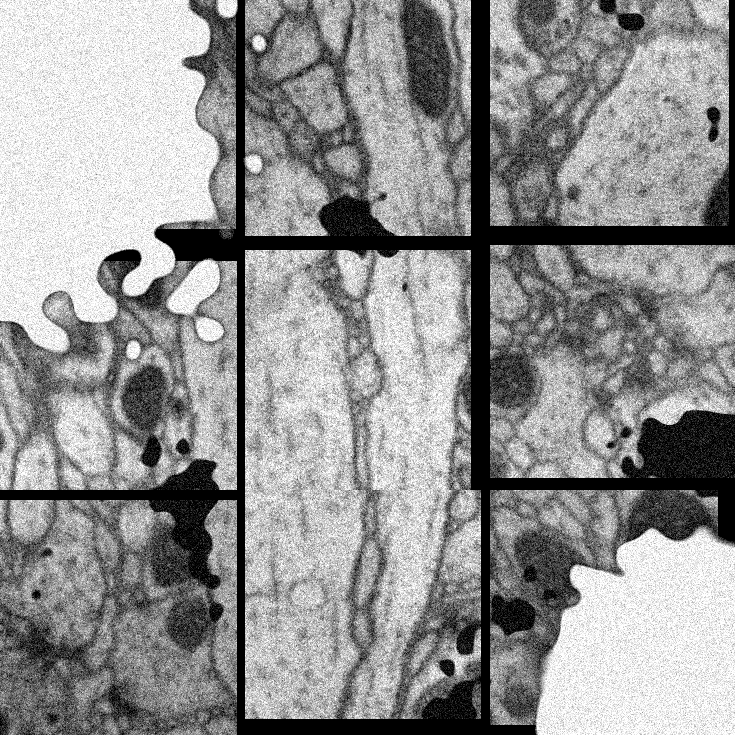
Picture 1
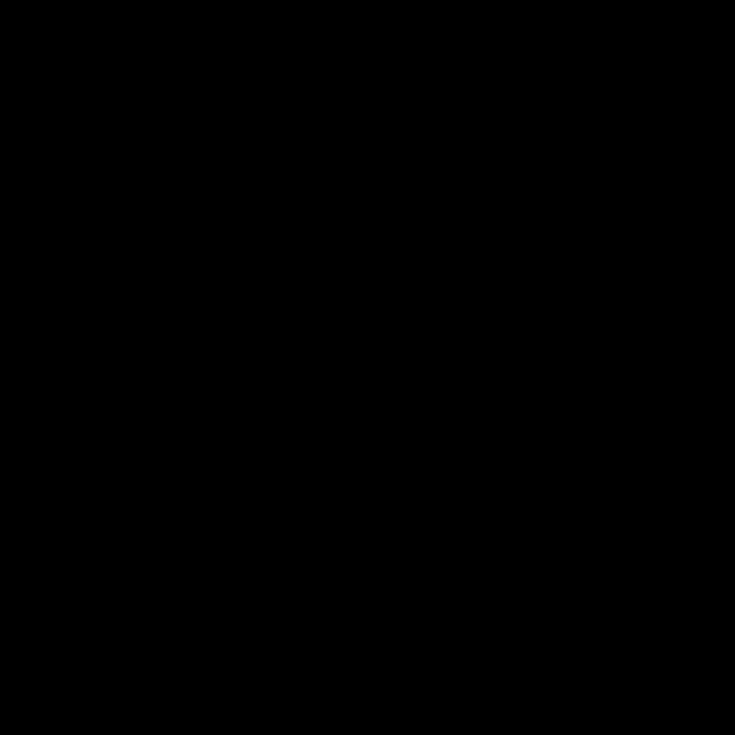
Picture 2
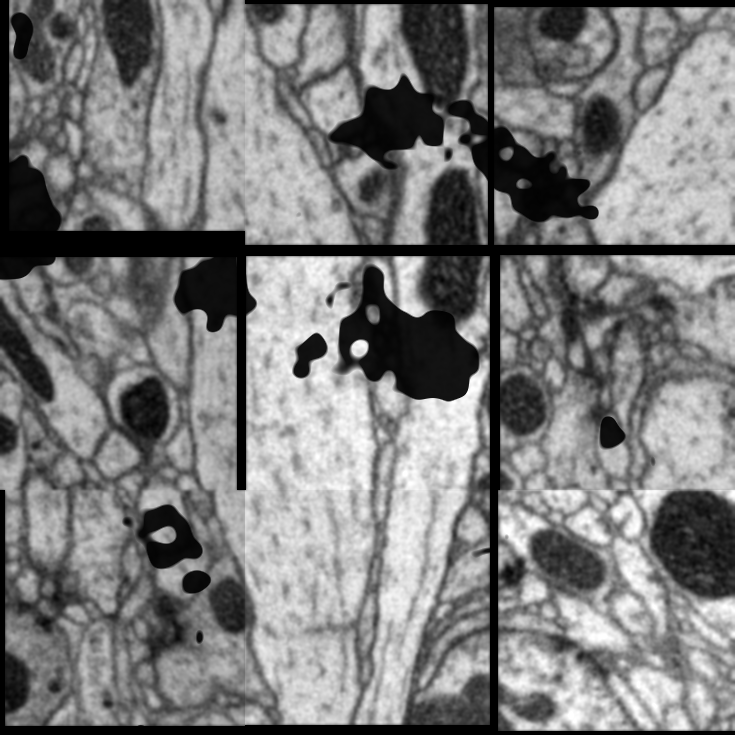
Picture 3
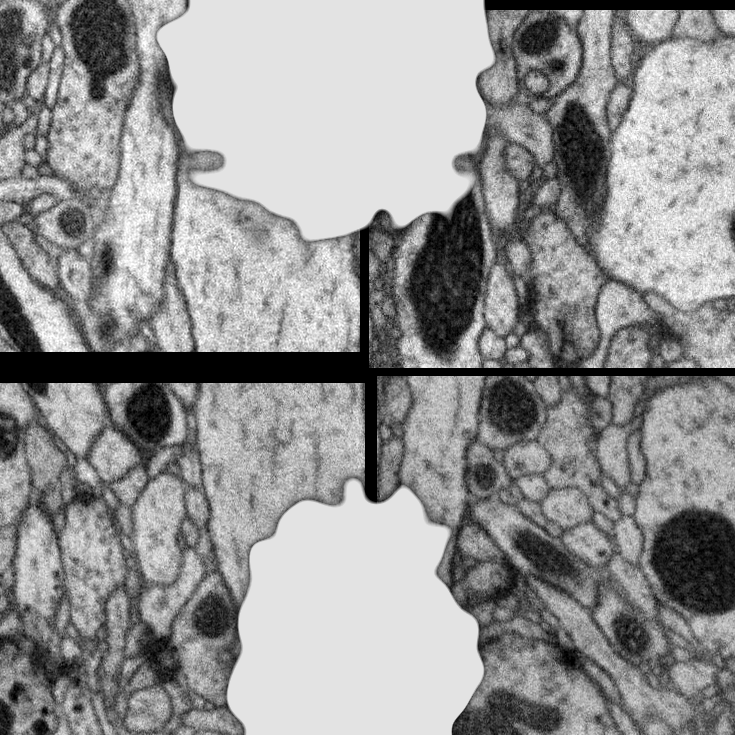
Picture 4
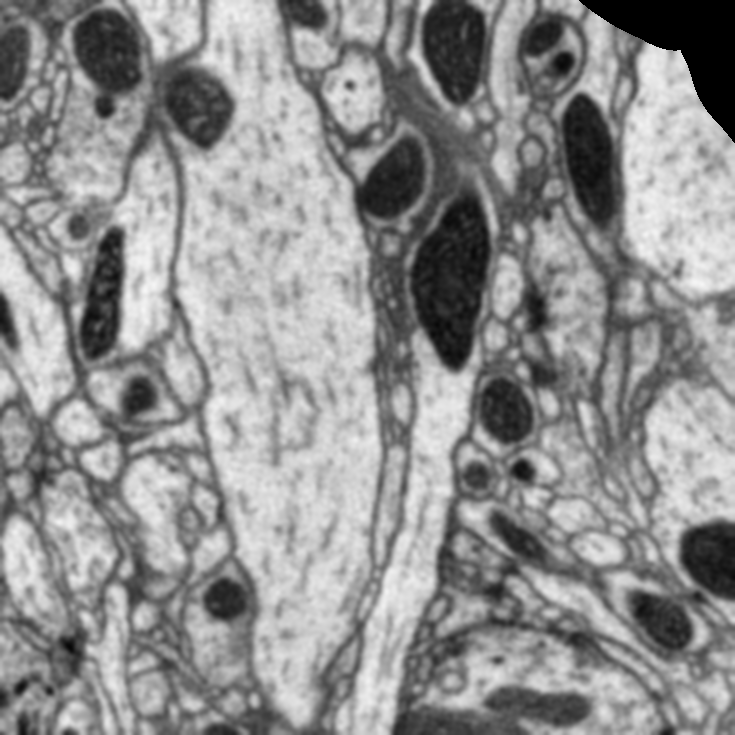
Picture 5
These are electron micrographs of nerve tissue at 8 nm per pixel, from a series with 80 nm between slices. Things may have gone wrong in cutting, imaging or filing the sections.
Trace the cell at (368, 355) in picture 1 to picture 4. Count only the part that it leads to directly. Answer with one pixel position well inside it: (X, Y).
(398, 396)

